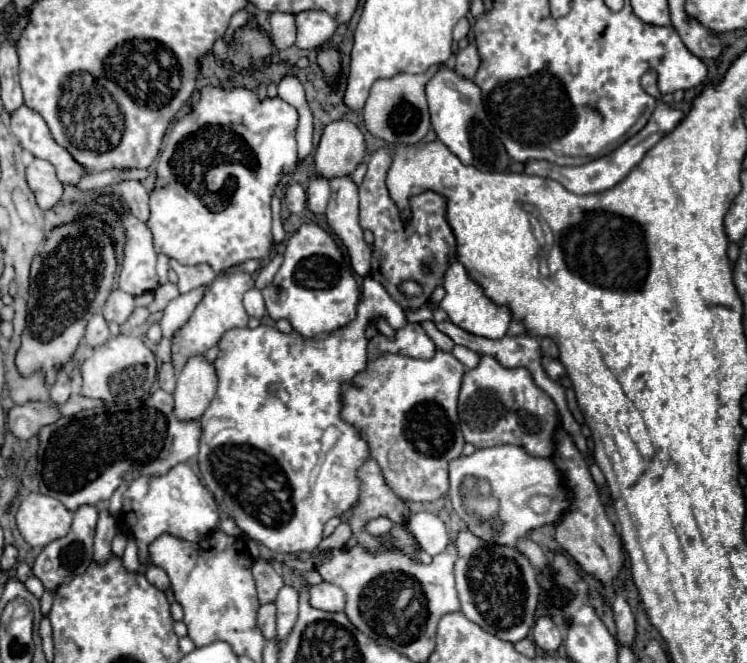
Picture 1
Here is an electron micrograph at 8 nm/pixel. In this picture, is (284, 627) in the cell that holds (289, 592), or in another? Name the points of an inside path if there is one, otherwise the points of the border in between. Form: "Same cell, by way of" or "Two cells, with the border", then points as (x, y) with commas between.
Same cell, by way of (289, 618)

